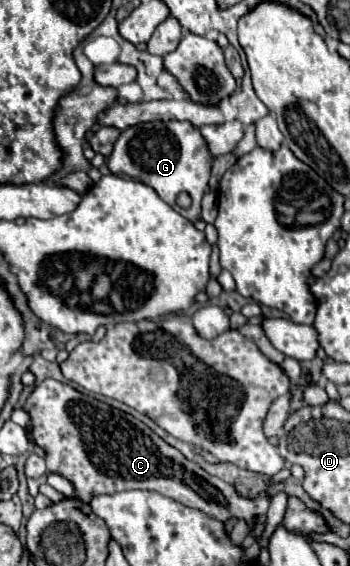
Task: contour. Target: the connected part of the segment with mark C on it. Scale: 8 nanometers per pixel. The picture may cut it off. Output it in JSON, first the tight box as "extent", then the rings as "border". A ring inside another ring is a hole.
{"extent":[22,379,268,541],"border":[[[44,379],[34,385],[22,409],[30,415],[30,439],[46,451],[48,471],[68,477],[74,483],[76,499],[88,503],[94,493],[148,489],[198,509],[222,523],[230,517],[242,519],[250,525],[250,535],[256,541],[262,537],[268,511],[266,497],[252,501],[238,497],[232,485],[202,471],[132,415],[92,399],[56,379]]]}

